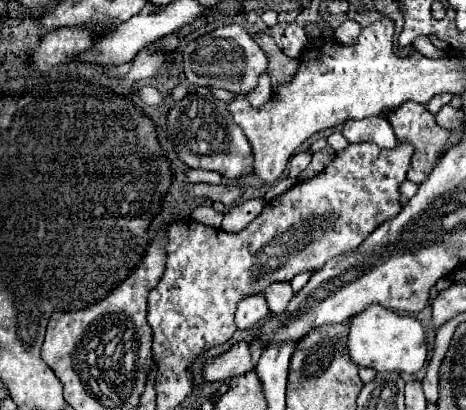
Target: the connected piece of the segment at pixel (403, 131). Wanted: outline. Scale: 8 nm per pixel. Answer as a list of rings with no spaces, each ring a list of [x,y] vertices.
[[[416,102],[402,104],[402,108],[392,112],[388,116],[388,120],[390,120],[390,124],[392,124],[392,128],[394,128],[400,142],[412,142],[414,144],[416,152],[412,156],[412,164],[410,164],[410,170],[408,170],[408,180],[414,182],[414,184],[422,184],[428,178],[428,174],[432,172],[438,158],[442,156],[442,148],[446,148],[446,144],[450,140],[450,130],[436,124],[434,114],[426,106],[416,104]]]

